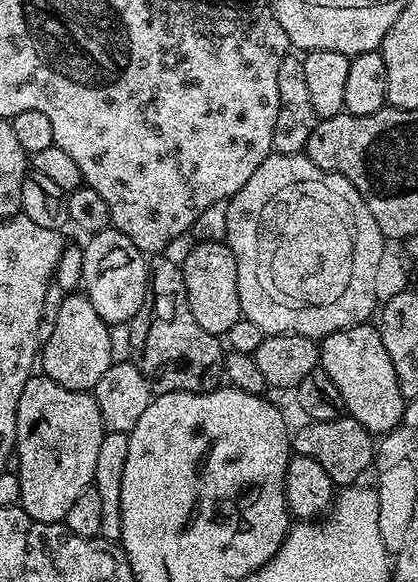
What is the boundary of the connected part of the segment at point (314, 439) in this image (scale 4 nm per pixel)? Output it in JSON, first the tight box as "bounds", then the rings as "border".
{"bounds":[292,414,376,486],"border":[[[345,414],[335,420],[320,422],[311,420],[303,423],[303,428],[294,428],[292,432],[292,448],[304,458],[313,458],[327,472],[328,478],[336,486],[354,486],[376,460],[376,440],[360,422]]]}

